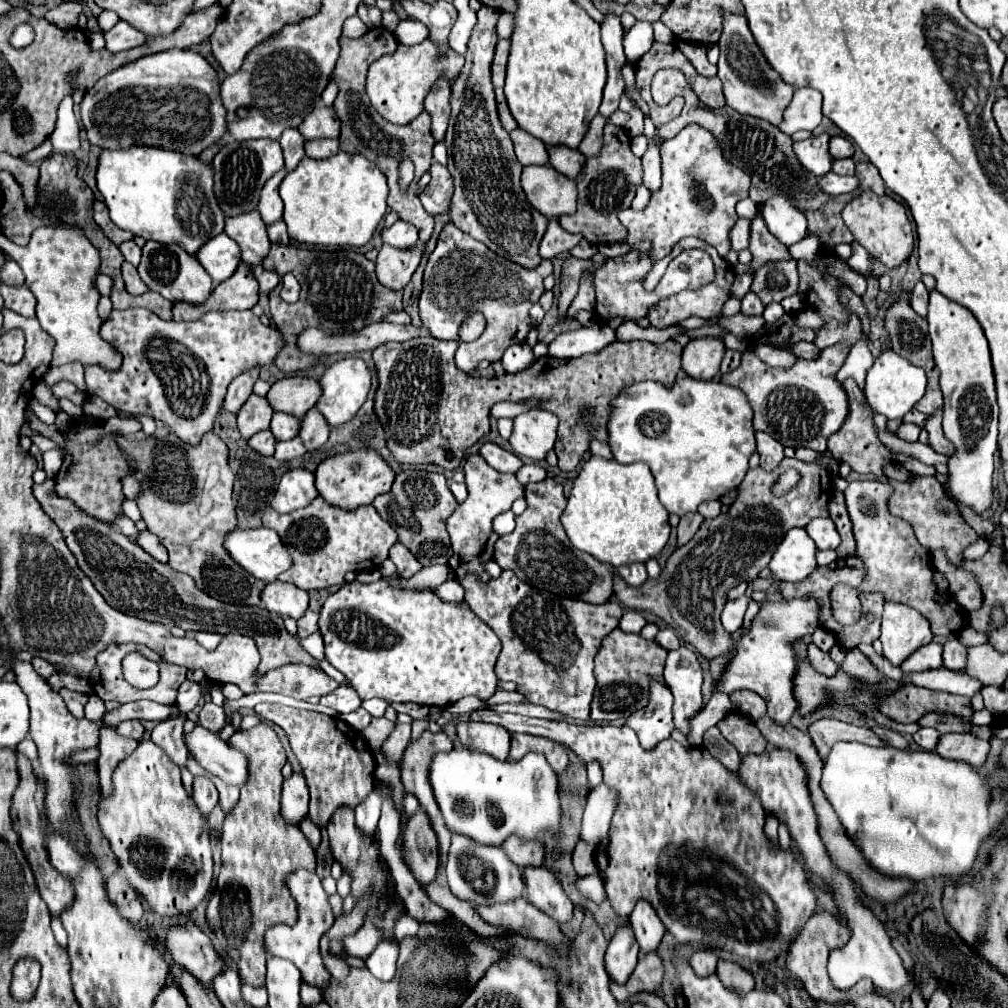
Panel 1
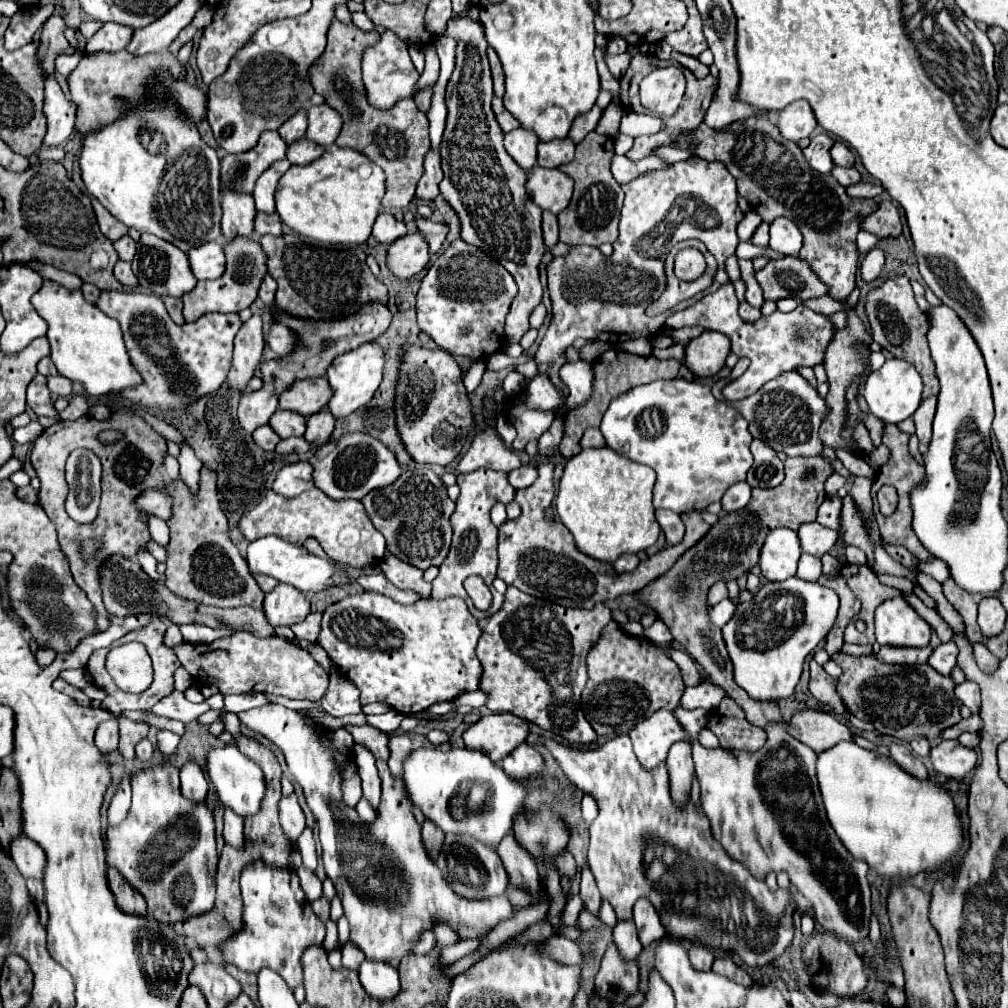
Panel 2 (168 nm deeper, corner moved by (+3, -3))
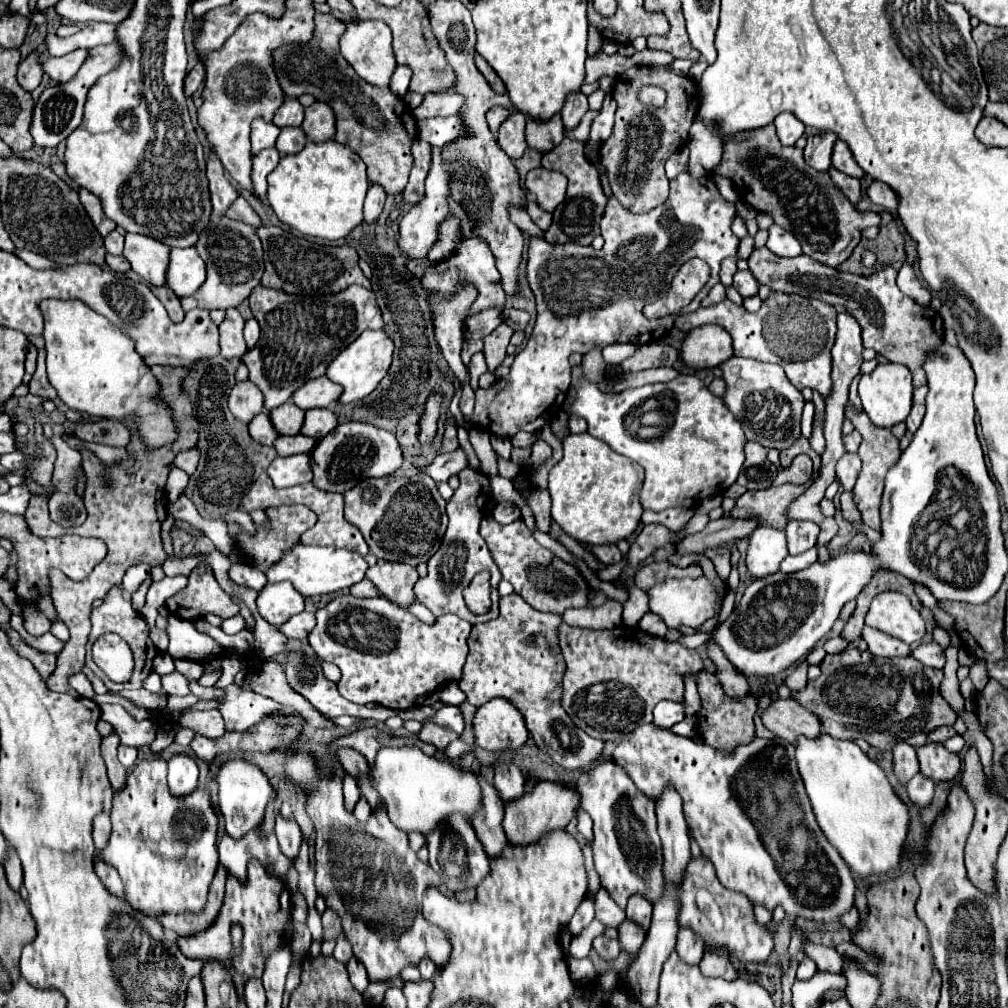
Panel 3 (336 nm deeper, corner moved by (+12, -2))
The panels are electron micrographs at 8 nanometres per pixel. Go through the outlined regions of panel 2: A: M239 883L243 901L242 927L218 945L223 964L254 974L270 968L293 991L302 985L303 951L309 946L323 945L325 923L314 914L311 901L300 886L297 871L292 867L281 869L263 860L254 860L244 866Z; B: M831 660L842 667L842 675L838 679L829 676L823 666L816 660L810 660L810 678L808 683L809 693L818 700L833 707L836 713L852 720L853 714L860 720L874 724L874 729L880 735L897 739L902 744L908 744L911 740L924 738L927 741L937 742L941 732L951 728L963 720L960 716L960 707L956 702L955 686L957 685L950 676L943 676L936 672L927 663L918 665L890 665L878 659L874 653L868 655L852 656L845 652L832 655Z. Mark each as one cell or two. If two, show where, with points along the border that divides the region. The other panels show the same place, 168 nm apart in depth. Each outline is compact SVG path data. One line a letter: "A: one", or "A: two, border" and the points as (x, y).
A: one
B: two, border (837, 679), (837, 695), (843, 706), (850, 713)

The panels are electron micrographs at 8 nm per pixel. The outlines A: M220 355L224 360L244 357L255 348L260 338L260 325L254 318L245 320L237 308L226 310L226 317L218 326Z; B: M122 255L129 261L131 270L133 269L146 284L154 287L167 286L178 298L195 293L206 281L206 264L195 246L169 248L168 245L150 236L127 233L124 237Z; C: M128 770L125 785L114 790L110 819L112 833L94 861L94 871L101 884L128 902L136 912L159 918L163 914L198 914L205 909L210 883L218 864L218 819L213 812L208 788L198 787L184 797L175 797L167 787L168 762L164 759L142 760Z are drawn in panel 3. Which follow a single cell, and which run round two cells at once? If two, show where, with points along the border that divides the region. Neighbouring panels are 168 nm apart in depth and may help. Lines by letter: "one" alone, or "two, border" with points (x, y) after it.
A: two, border (246, 320), (243, 327), (243, 337), (248, 349)
B: two, border (171, 248), (166, 269), (166, 285)
C: two, border (98, 857), (108, 862), (115, 869), (123, 884), (125, 899)

